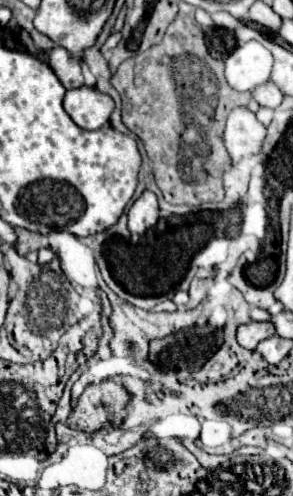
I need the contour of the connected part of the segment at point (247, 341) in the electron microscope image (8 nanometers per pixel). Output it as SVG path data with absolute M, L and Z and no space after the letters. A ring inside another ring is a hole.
M250 321L246 325L240 325L238 331L236 331L236 339L242 347L246 349L256 349L256 345L266 339L266 337L272 337L276 333L276 329L272 327L272 323L256 323L256 321Z

